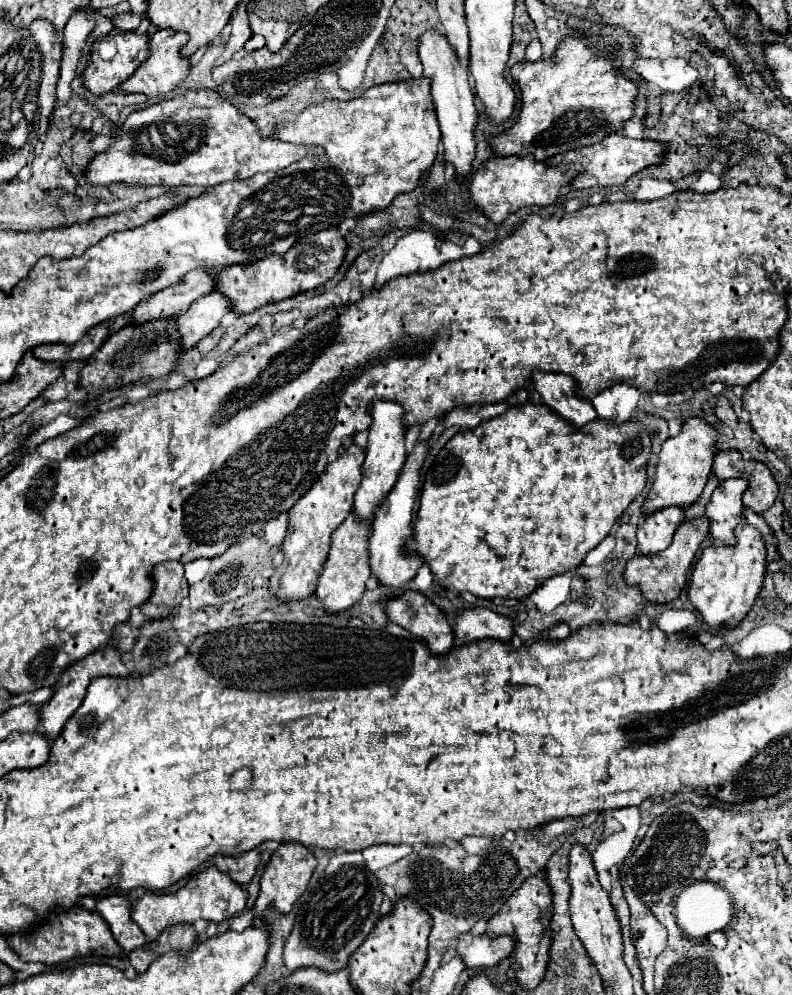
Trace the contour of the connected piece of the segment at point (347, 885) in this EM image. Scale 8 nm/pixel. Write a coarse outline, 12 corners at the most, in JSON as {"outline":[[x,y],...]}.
{"outline":[[334,854],[306,894],[284,966],[338,972],[378,922],[382,886]]}

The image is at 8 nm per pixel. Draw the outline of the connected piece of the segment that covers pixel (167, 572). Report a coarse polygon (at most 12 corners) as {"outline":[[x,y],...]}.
{"outline":[[180,562],[154,568],[154,592],[142,604],[148,620],[172,616],[188,596]]}

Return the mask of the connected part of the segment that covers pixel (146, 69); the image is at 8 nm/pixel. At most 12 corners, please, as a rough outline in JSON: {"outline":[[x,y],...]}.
{"outline":[[158,30],[148,60],[118,90],[148,98],[188,76],[186,32]]}

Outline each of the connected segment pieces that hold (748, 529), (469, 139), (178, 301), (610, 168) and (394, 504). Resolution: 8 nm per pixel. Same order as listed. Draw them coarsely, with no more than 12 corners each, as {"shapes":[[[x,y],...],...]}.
{"shapes":[[[740,524],[708,546],[688,600],[708,628],[736,628],[764,582],[766,546]],[[448,40],[418,48],[444,160],[464,176],[476,142],[476,96]],[[210,272],[186,280],[160,290],[132,310],[128,326],[182,314],[212,292]],[[618,134],[580,148],[576,190],[622,186],[664,146]],[[416,442],[378,508],[368,536],[370,570],[386,588],[406,586],[422,566],[406,554],[418,470]]]}

